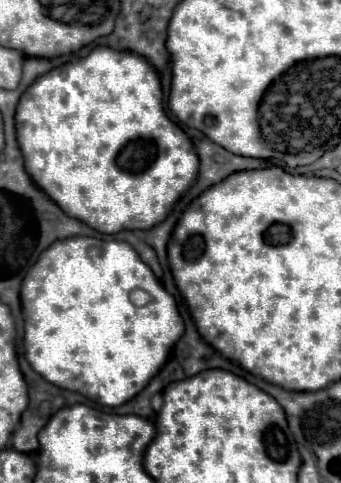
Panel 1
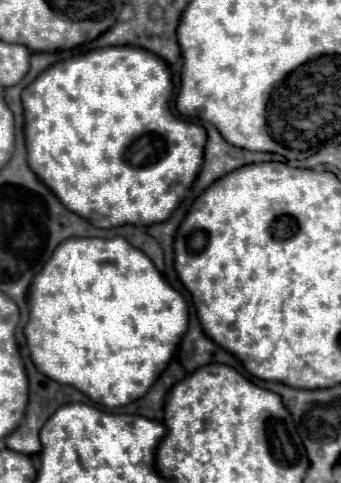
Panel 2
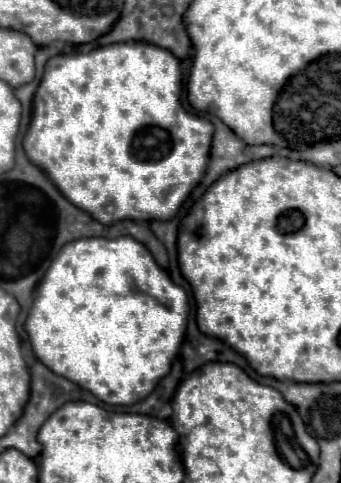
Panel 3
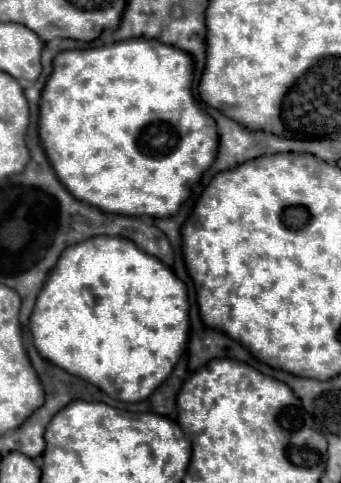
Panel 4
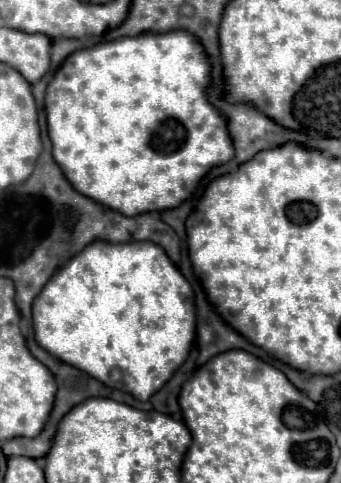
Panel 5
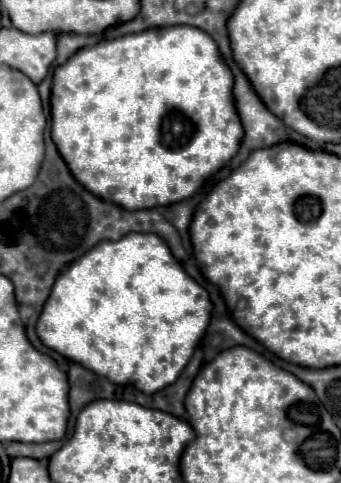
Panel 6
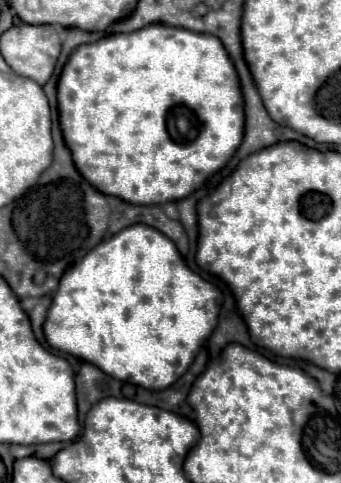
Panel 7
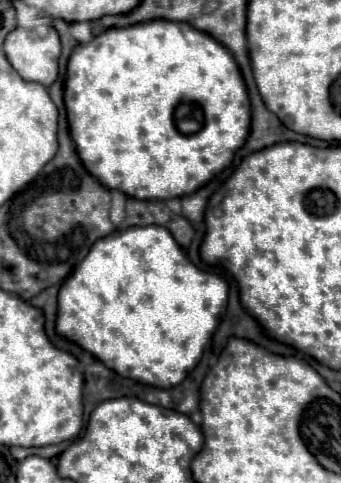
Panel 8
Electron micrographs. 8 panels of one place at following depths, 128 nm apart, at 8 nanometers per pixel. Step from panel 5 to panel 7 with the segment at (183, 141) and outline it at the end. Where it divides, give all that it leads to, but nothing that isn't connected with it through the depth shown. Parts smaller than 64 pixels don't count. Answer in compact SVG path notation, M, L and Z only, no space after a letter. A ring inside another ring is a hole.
M150 24L146 28L140 28L136 32L128 34L110 34L100 38L98 42L92 44L82 44L78 46L58 82L58 110L60 110L60 128L64 134L64 140L72 152L74 164L80 170L80 174L98 190L110 196L118 196L126 202L132 204L166 204L174 200L182 200L190 196L194 190L198 190L206 178L214 172L218 172L238 150L242 136L244 136L244 98L240 92L240 80L236 74L236 68L224 50L222 42L216 36L210 34L198 34L186 28L176 28L168 24Z

